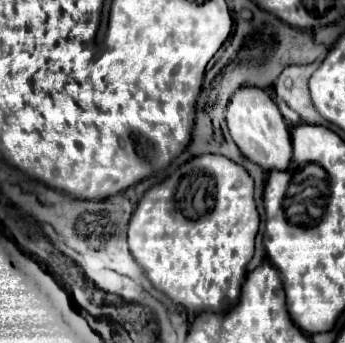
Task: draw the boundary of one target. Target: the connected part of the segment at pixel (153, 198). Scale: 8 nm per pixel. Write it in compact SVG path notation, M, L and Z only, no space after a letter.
M201 154L191 158L191 164L187 162L173 176L151 186L143 194L129 222L129 250L145 270L151 284L173 302L213 312L227 312L239 300L247 264L253 256L257 228L259 214L253 200L253 178L247 170L225 156Z

